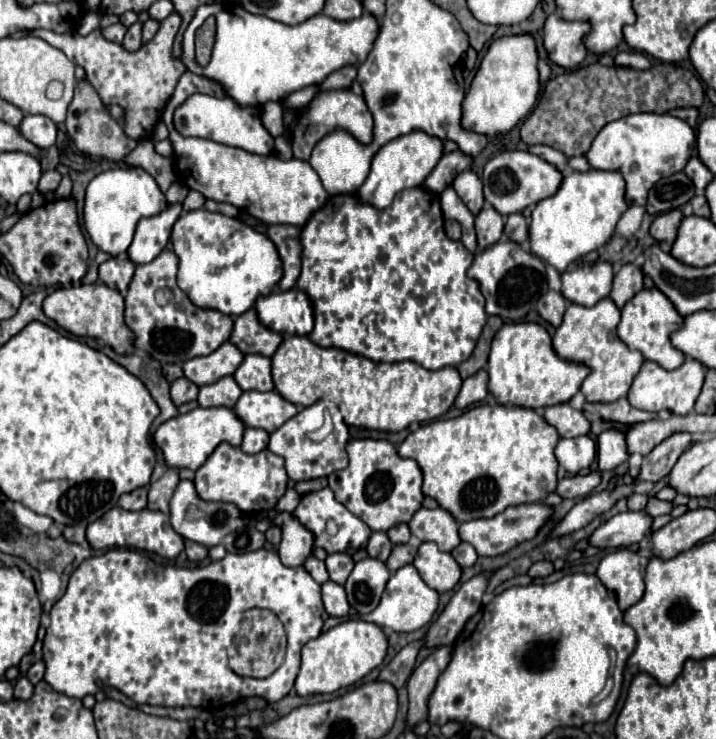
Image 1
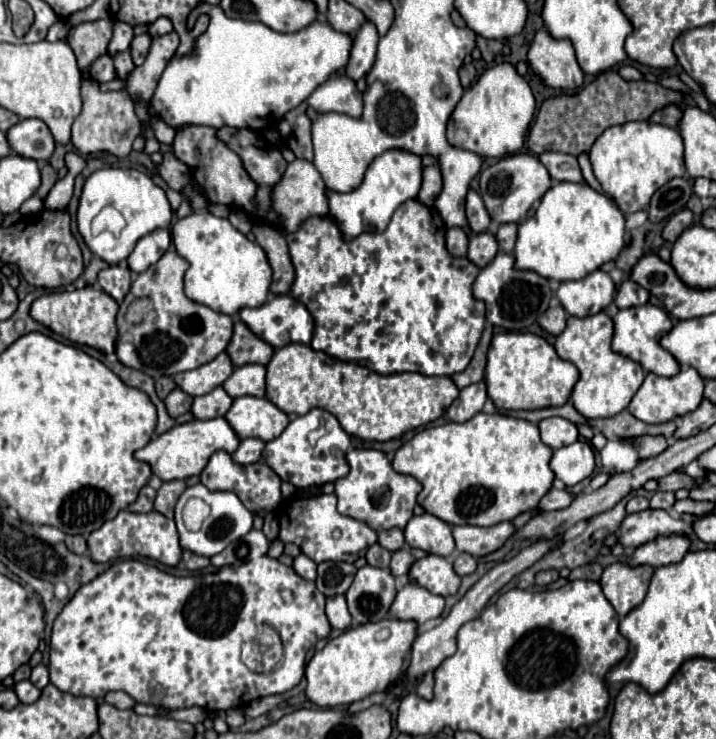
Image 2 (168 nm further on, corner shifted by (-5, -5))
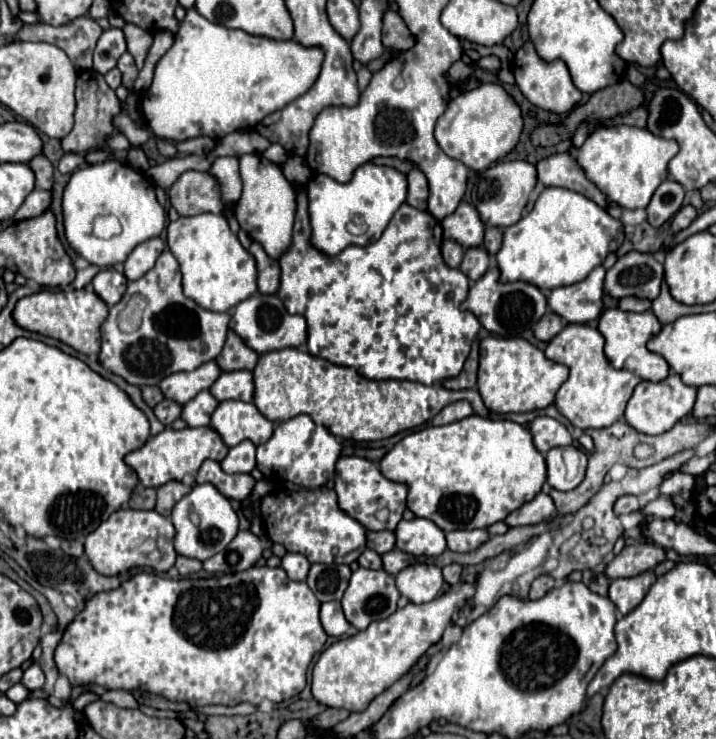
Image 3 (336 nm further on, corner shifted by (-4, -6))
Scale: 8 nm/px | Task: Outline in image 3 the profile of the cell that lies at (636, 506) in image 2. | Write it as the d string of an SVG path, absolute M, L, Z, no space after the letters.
M624 495L624 497L620 497L620 499L616 501L616 505L614 505L616 515L630 515L630 513L636 513L636 511L640 511L640 509L642 509L642 507L640 507L640 501L638 501L636 495Z

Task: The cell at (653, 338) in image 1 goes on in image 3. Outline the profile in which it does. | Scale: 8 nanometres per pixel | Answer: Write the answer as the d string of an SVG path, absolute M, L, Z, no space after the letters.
M606 309L600 315L598 329L600 329L600 333L606 339L604 353L606 353L608 361L612 363L612 367L616 367L616 369L628 369L628 371L636 373L638 377L642 377L646 381L662 381L664 377L670 375L668 361L662 355L648 351L648 347L646 347L646 343L656 333L660 333L660 329L662 329L662 323L656 319L656 315L652 311L626 313L626 311L620 311L620 309Z

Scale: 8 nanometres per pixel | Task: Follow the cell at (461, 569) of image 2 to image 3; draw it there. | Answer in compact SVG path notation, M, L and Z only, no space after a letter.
M458 563L446 565L446 567L442 569L442 573L444 573L444 581L446 581L448 585L456 585L456 583L460 583L460 579L462 579L462 567L460 567Z

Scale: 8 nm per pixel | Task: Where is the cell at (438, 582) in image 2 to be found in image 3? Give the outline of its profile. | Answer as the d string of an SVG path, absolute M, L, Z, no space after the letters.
M408 565L396 575L396 585L400 595L412 603L428 603L438 597L444 577L442 569L436 565Z

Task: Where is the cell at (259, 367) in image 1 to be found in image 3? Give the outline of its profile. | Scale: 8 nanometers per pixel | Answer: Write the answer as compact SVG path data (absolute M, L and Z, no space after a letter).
M250 371L222 373L216 379L216 383L210 387L210 393L218 401L228 401L228 399L252 401L254 399L254 377Z

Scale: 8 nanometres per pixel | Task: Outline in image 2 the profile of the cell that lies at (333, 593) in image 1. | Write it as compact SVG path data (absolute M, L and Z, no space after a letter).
M331 596L327 600L327 606L325 606L325 614L327 614L327 620L333 628L337 630L347 630L351 626L351 614L347 610L347 602L345 602L345 596Z

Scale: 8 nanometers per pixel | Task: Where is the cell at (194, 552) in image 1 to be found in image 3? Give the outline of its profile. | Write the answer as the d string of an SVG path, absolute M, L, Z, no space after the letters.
M178 557L176 559L176 569L178 569L178 573L182 577L186 577L186 575L192 575L192 573L200 571L202 569L202 561L190 559L190 557Z

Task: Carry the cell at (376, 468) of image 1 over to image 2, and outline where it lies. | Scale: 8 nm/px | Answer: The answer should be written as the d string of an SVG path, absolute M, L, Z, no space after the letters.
M349 450L347 452L349 474L335 482L335 494L339 498L337 510L345 516L369 524L373 530L387 528L405 528L407 520L413 516L415 498L421 492L421 486L415 478L399 474L393 470L387 456L379 450Z

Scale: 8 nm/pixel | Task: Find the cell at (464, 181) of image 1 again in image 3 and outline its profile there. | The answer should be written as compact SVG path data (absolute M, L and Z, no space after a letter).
M466 201L458 205L456 213L448 215L442 221L442 227L444 227L444 237L460 241L464 249L484 243L484 223L480 221L480 213L476 211L474 205Z

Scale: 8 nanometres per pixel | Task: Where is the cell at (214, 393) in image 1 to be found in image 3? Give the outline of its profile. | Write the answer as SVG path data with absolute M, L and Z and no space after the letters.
M200 391L194 399L190 399L184 409L182 409L182 419L190 425L190 427L204 427L210 425L210 417L216 411L218 401L216 397L212 397L212 393Z

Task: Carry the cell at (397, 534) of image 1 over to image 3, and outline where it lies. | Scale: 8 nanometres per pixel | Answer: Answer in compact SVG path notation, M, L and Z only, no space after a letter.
M368 531L368 547L380 555L392 551L396 547L394 531Z

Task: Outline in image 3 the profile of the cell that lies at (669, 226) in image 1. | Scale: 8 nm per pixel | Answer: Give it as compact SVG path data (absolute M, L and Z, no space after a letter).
M686 205L686 207L682 207L676 215L674 215L674 219L672 219L672 223L670 223L670 229L672 229L672 233L678 233L678 231L682 231L682 229L686 229L694 219L696 219L696 209L692 207L692 205Z

